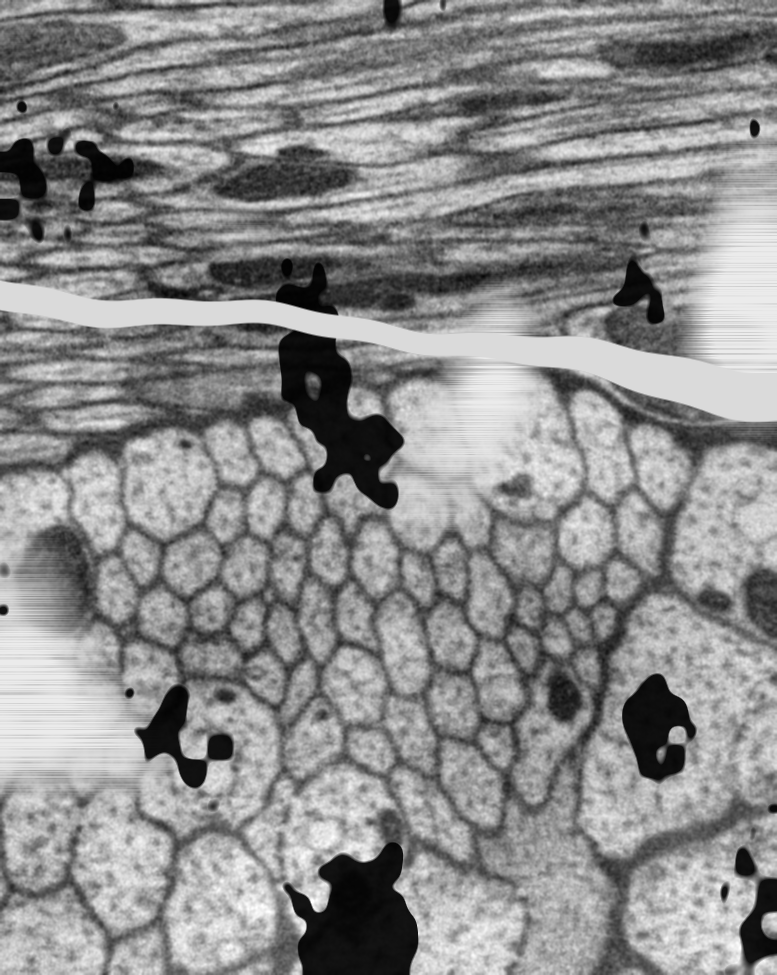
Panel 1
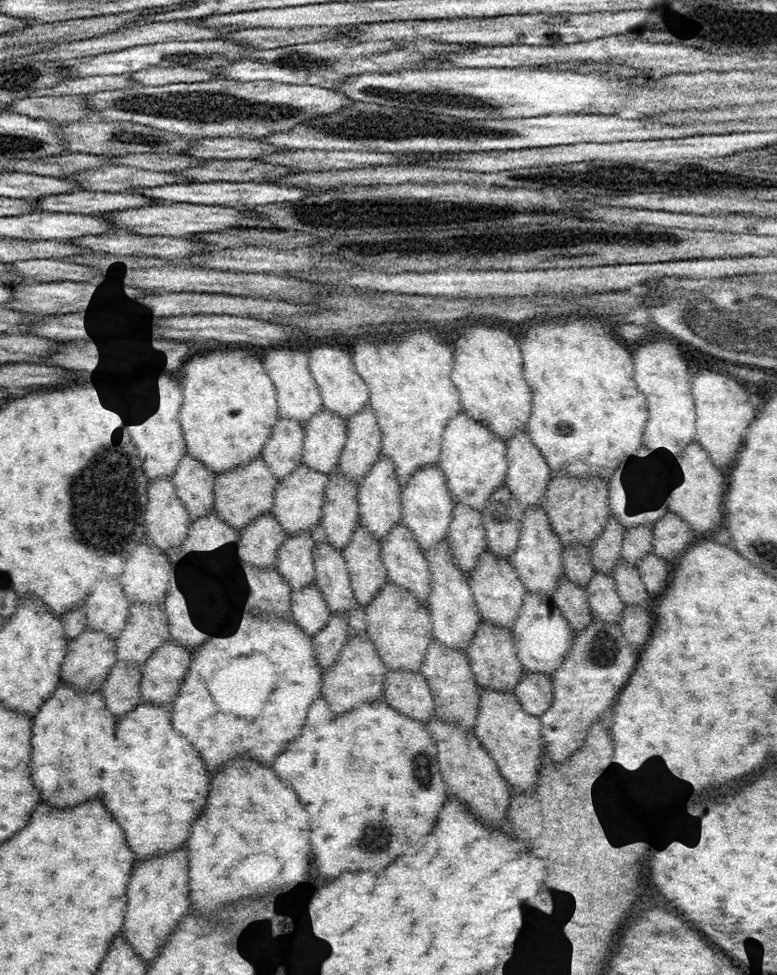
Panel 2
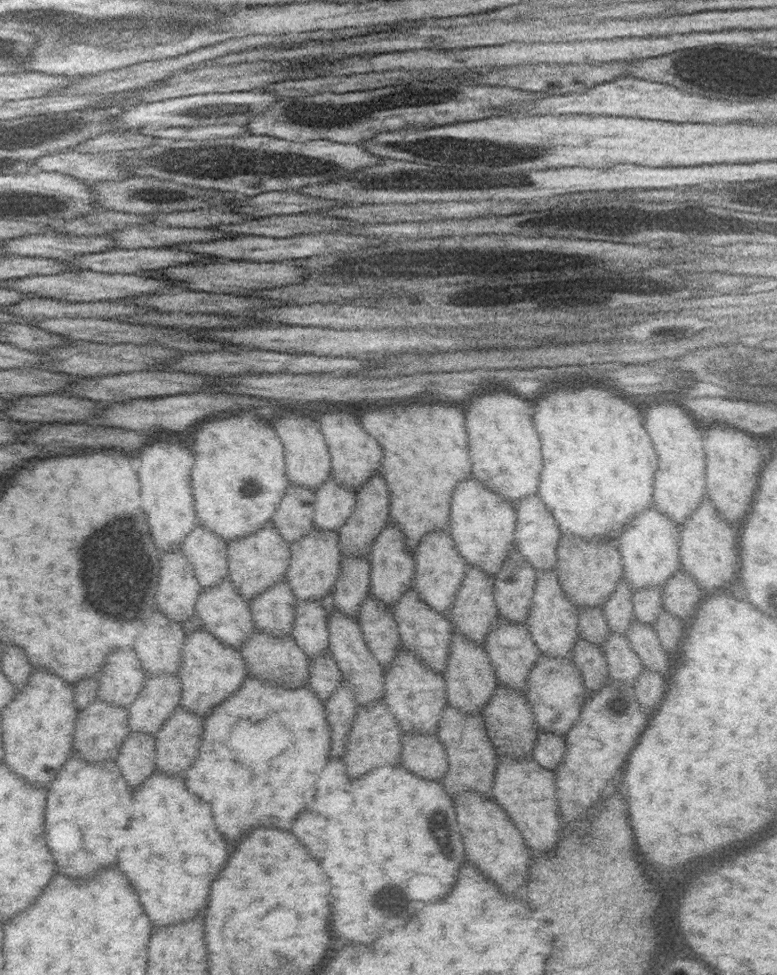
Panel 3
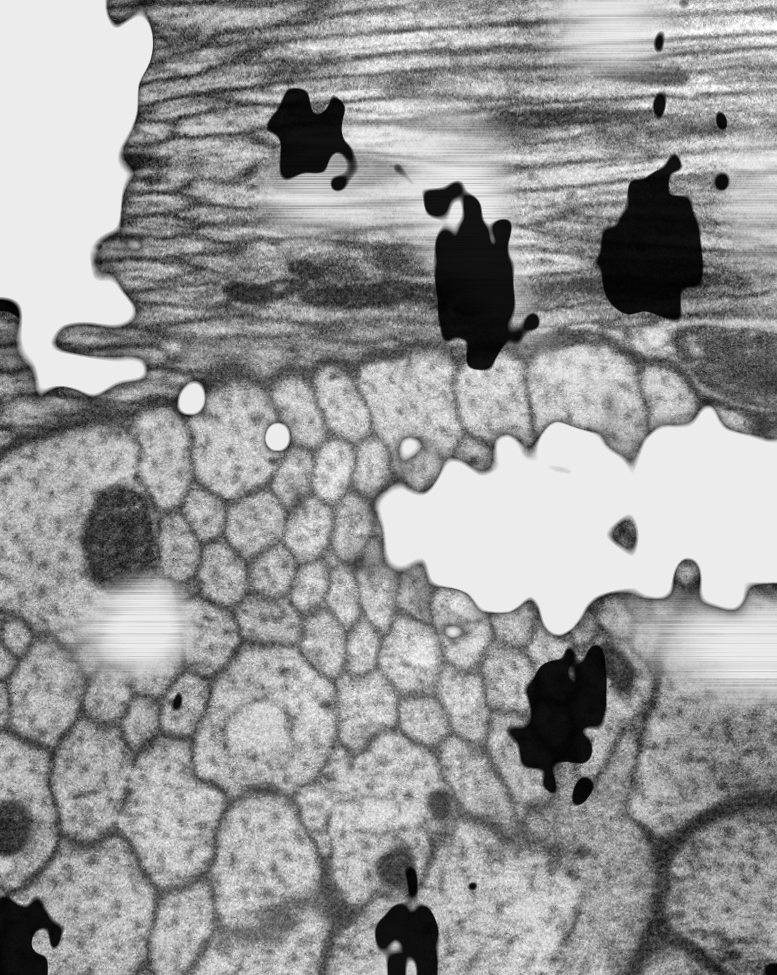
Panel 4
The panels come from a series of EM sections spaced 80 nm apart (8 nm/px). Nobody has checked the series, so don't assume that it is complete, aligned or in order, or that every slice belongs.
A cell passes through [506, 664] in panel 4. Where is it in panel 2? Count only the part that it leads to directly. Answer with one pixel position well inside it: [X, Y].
[492, 654]

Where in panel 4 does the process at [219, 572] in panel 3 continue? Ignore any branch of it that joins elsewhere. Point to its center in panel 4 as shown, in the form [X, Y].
[207, 513]

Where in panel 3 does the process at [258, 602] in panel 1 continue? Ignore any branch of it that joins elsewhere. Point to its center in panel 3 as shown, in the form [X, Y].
[310, 630]

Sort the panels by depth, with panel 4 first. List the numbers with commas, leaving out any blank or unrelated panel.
4, 1, 2, 3

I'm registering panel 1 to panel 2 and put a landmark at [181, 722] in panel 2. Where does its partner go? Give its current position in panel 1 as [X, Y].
[145, 809]

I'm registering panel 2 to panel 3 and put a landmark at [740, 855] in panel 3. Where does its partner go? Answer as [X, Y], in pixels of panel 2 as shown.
[722, 810]

